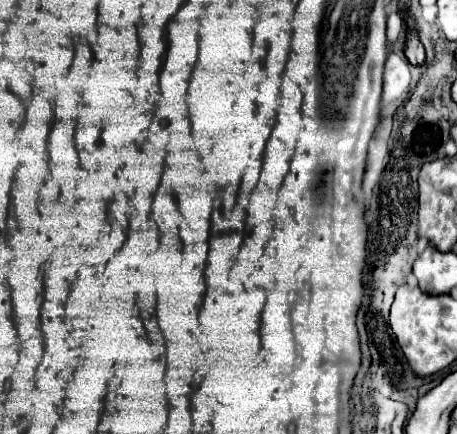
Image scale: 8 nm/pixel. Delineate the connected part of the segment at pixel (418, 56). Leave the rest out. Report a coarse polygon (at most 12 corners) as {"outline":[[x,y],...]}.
{"outline":[[408,16],[404,54],[410,64],[424,66],[426,52],[416,32],[416,20]]}

